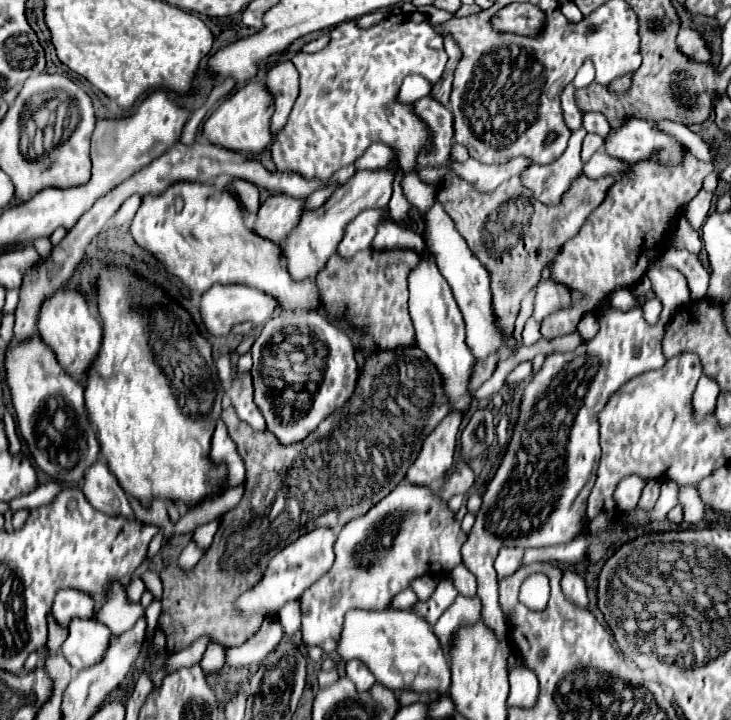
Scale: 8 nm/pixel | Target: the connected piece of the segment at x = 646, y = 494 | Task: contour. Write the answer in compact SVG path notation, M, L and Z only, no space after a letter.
M648 480L648 486L644 488L642 496L640 496L640 502L638 502L638 508L642 508L644 512L650 512L658 500L658 492L660 492L660 482L656 480Z

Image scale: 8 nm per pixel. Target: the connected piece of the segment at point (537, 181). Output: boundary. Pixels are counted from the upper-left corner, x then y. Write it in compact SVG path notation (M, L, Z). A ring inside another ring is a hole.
M586 130L572 132L566 152L556 162L546 164L546 166L530 164L530 168L520 172L520 184L532 190L538 202L548 204L548 206L560 204L562 194L570 188L574 178L582 174L580 146L582 146L584 136L586 136Z

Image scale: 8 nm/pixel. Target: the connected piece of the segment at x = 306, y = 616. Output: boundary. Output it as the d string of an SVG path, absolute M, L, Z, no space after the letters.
M402 480L384 500L370 508L364 516L350 520L338 534L338 558L330 572L322 576L314 586L310 586L302 598L302 640L306 646L320 646L328 656L338 648L344 614L352 608L364 610L386 610L392 604L392 598L410 588L410 582L424 574L446 576L462 562L462 544L466 534L460 528L456 514L446 506L446 502L436 496L432 486L418 486L408 480Z

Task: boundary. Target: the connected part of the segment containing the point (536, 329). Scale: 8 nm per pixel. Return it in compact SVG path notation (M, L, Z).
M528 318L526 324L524 324L524 330L522 330L522 342L524 344L534 344L536 340L540 340L540 324L534 320L534 318Z

